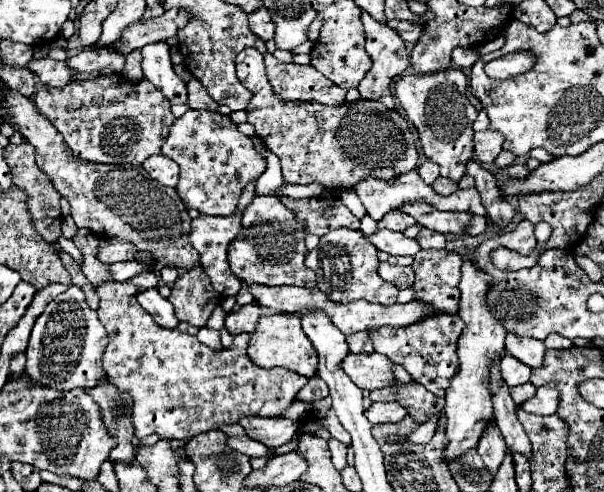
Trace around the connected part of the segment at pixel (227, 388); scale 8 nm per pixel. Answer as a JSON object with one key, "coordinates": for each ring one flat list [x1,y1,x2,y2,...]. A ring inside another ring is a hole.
{"coordinates":[[79,229,73,243,83,253,81,269,101,299,97,315,109,335,103,367,107,377,111,377,121,391,131,393,133,425,139,439,159,433,161,439,191,441,199,433,239,423,241,417,279,417,289,409,299,389,307,383,307,377,289,369,263,369,255,365,247,355,251,333,239,333,229,349,213,351,193,335,181,333,179,329,159,327,135,299,137,287,157,285,159,277,155,273,141,273,125,283,113,281,109,279,111,265,97,259,99,239,91,235,91,231]]}

